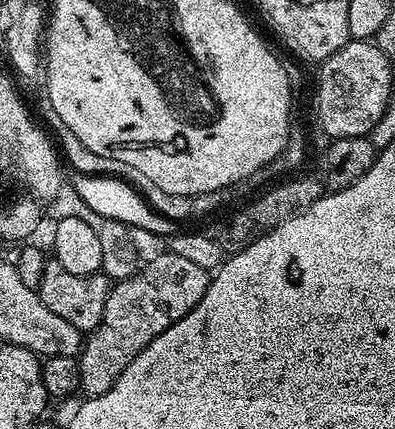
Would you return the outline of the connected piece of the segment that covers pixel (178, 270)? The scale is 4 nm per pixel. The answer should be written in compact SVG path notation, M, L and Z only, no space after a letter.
M163 253L158 255L141 274L136 274L133 278L124 278L117 286L115 283L109 289L106 296L106 308L102 311L102 320L98 328L94 328L83 339L78 355L80 390L85 395L101 394L109 390L114 380L118 380L118 376L126 372L126 364L130 364L130 360L134 360L134 356L138 356L138 352L142 352L142 348L146 348L146 344L154 340L154 336L162 336L162 332L166 332L170 324L182 320L182 316L186 316L186 312L190 312L194 304L202 300L210 281L209 271L198 268L198 264L193 264L191 260L186 260L177 254Z

